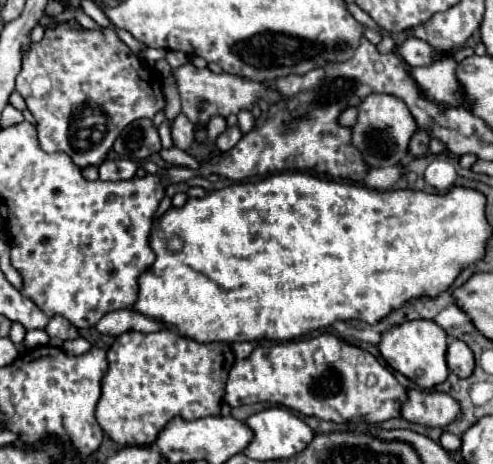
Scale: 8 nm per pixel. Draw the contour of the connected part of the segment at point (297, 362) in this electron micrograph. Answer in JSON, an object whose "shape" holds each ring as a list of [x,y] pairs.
{"shape":[[[327,332],[309,340],[291,340],[279,342],[273,346],[257,346],[249,358],[237,360],[229,372],[227,394],[225,400],[231,408],[243,404],[267,402],[267,404],[283,404],[289,410],[301,412],[305,416],[317,416],[323,420],[331,420],[337,424],[359,424],[359,422],[383,422],[399,416],[395,412],[395,404],[403,400],[405,388],[395,380],[395,376],[377,362],[377,358],[353,344],[343,342],[339,336]]]}

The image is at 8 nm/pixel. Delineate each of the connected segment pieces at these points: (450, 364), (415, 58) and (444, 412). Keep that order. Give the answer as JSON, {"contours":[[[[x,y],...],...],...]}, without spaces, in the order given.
{"contours":[[[[451,338],[447,344],[445,358],[447,358],[447,368],[453,374],[457,374],[459,378],[471,376],[471,372],[475,368],[475,358],[473,358],[473,352],[469,350],[469,346],[465,342]]],[[[407,38],[407,40],[403,40],[397,46],[397,54],[409,66],[427,66],[433,60],[443,58],[443,56],[435,56],[435,52],[431,52],[431,46],[423,44],[423,40],[419,40],[419,38]]],[[[419,388],[407,390],[407,400],[401,404],[401,418],[425,426],[447,426],[459,414],[459,404],[443,392],[423,392]]]]}

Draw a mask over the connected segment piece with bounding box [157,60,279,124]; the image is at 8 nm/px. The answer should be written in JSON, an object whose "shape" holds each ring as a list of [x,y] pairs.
{"shape":[[[159,60],[157,62],[157,70],[163,76],[173,76],[177,82],[177,90],[181,94],[181,104],[183,104],[183,114],[195,124],[195,122],[203,122],[207,124],[211,116],[223,116],[227,118],[229,114],[237,114],[243,108],[253,108],[253,104],[259,98],[265,98],[269,104],[279,100],[279,94],[271,88],[265,88],[261,82],[253,82],[247,80],[243,76],[233,76],[233,74],[213,74],[209,68],[195,68],[191,62],[179,66],[179,68],[171,68],[167,64],[167,60]]]}

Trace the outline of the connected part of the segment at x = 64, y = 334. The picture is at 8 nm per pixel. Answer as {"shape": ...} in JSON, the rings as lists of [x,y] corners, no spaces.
{"shape":[[[53,316],[49,320],[45,332],[51,338],[61,338],[61,340],[75,340],[75,338],[79,338],[79,330],[69,320],[63,320],[61,316]]]}

